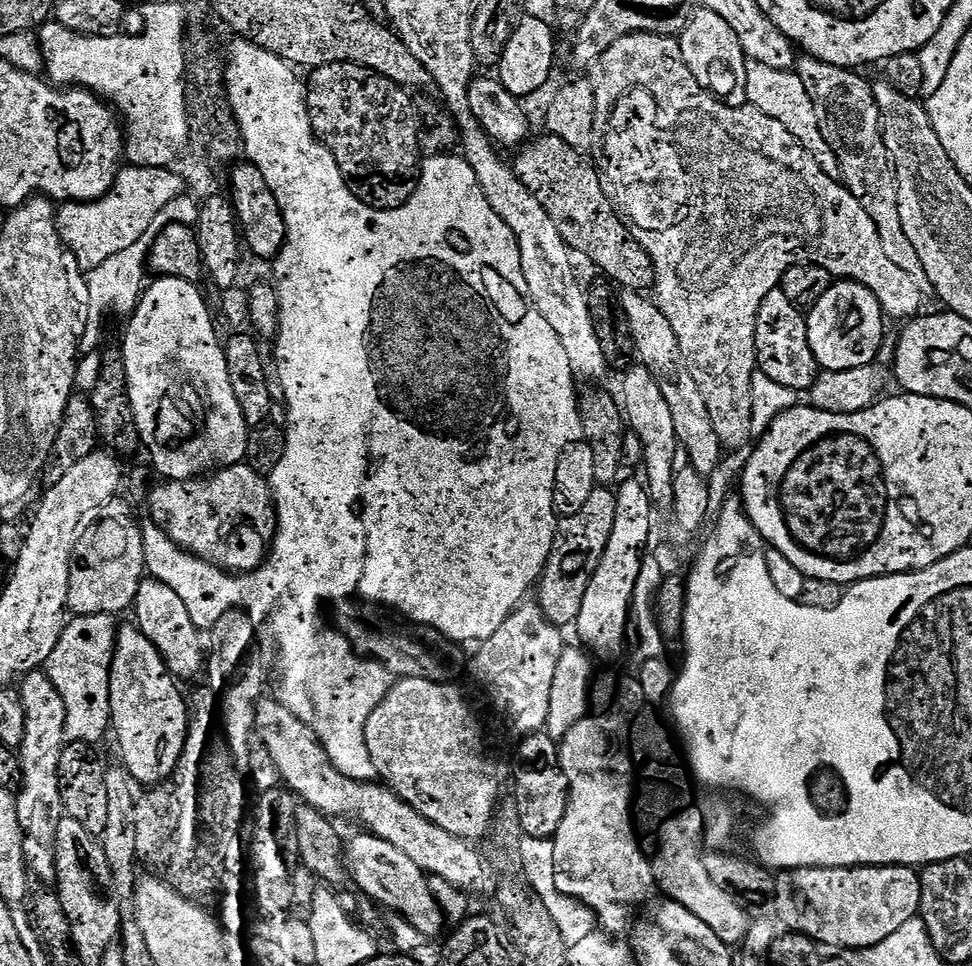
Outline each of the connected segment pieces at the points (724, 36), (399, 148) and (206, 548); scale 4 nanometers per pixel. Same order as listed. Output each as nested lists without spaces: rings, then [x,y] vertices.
[[[701,7],[700,12],[693,11],[688,17],[688,24],[680,32],[678,39],[682,58],[694,74],[694,78],[717,98],[728,98],[732,91],[743,85],[744,75],[748,69],[738,34],[730,30],[730,25],[723,18],[718,18],[710,9]]]
[[[357,64],[322,66],[309,76],[306,95],[312,129],[334,154],[348,189],[371,208],[401,208],[414,194],[422,163],[413,97],[390,78]]]
[[[248,463],[221,468],[215,474],[194,480],[160,482],[152,490],[147,493],[148,508],[152,511],[151,523],[166,526],[168,537],[185,552],[191,552],[203,563],[229,574],[255,572],[264,563],[276,531],[276,506],[272,502],[269,481]]]

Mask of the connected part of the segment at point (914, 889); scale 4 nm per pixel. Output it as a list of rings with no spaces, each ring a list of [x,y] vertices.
[[[885,864],[883,866],[861,866],[859,868],[790,868],[781,871],[776,876],[776,899],[774,901],[774,909],[780,915],[779,923],[783,925],[789,932],[797,932],[803,936],[808,936],[811,940],[815,940],[821,946],[827,946],[832,950],[843,950],[846,948],[865,948],[866,946],[874,946],[878,942],[882,942],[882,938],[890,938],[890,934],[894,934],[894,930],[899,930],[905,922],[917,919],[920,911],[920,874],[915,867],[897,866],[894,864]]]

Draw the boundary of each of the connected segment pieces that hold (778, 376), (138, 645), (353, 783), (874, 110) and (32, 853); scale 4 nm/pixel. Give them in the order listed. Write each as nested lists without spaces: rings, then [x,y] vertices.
[[[783,287],[770,290],[762,301],[762,310],[758,310],[756,329],[756,366],[766,378],[774,378],[781,386],[786,386],[798,394],[807,393],[816,382],[822,369],[814,358],[814,350],[810,350],[808,337],[808,321],[801,309],[794,307],[790,298],[786,298]]]
[[[135,623],[121,627],[116,633],[116,649],[112,655],[110,674],[111,727],[116,728],[122,764],[138,785],[163,784],[171,776],[182,754],[188,733],[188,705],[180,697],[164,661]]]
[[[264,698],[255,705],[254,732],[257,737],[260,735],[259,743],[270,754],[283,785],[305,805],[316,808],[329,818],[341,816],[344,820],[361,824],[364,827],[361,829],[401,850],[424,873],[440,878],[444,884],[464,894],[473,894],[483,888],[488,870],[473,845],[447,834],[446,830],[419,816],[383,783],[351,780],[343,776],[330,762],[320,739],[306,726],[306,722],[294,718],[294,714],[290,714],[290,710],[286,710],[279,700]]]
[[[807,54],[797,59],[794,71],[802,78],[802,86],[806,86],[810,102],[814,102],[814,110],[818,114],[818,130],[822,138],[826,138],[826,146],[830,146],[830,150],[834,150],[838,158],[839,179],[850,190],[850,194],[858,198],[862,210],[870,214],[874,226],[878,226],[878,238],[882,238],[882,247],[886,249],[890,262],[894,262],[898,270],[910,274],[910,279],[916,283],[925,298],[931,297],[932,283],[930,278],[926,278],[926,270],[922,270],[918,250],[914,250],[910,238],[906,238],[906,230],[902,230],[902,218],[898,214],[896,169],[893,168],[884,145],[880,111],[869,81],[864,81],[859,71],[839,68]]]
[[[47,671],[28,673],[19,681],[18,691],[24,711],[24,737],[18,749],[20,782],[17,821],[23,834],[22,860],[40,880],[56,879],[56,826],[62,819],[62,798],[58,786],[58,758],[66,743],[64,738],[64,703],[48,677]]]

